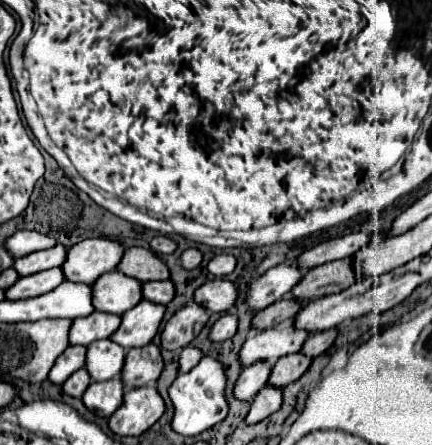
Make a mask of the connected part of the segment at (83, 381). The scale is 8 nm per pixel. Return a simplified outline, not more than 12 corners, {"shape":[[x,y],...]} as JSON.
{"shape":[[86,369],[72,373],[62,387],[72,397],[82,397],[90,385]]}

